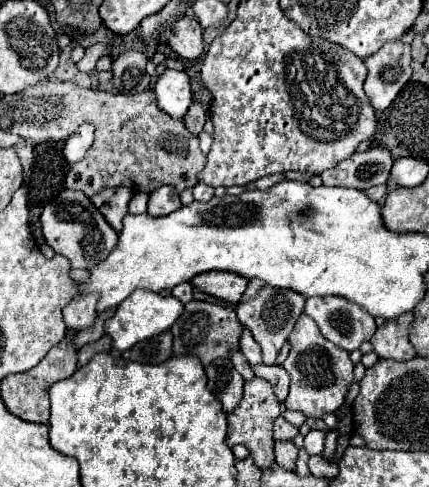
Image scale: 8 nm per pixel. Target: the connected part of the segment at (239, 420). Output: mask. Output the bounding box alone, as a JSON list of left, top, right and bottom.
[226,377,282,469]

